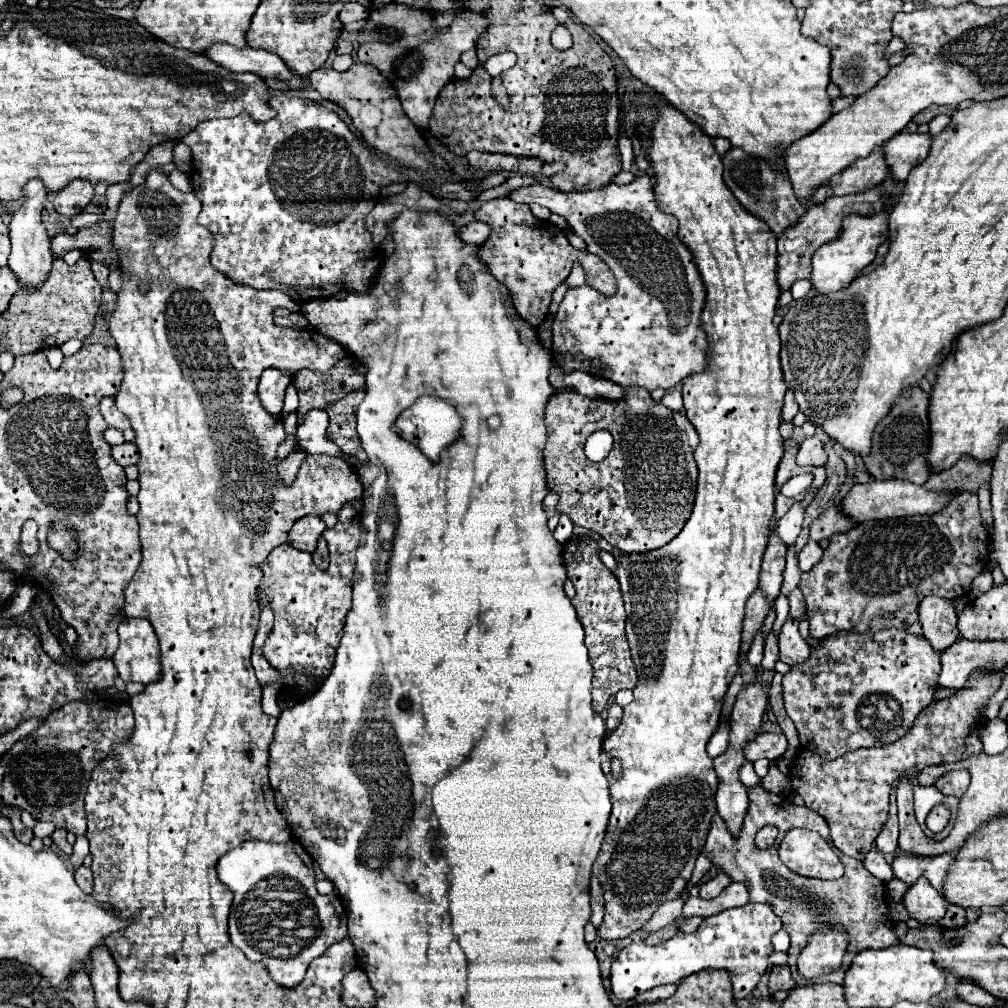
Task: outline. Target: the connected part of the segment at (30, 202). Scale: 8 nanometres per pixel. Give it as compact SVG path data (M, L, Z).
M31 180L25 186L25 198L21 208L11 216L11 254L9 254L9 268L15 274L19 286L25 288L39 288L39 284L43 284L43 280L47 280L47 272L51 270L53 264L53 252L51 252L51 238L45 230L45 226L41 224L41 208L43 202L47 200L47 190L43 186L43 182L39 180Z

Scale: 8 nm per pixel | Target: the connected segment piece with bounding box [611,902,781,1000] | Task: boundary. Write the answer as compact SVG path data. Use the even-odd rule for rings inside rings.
M753 904L723 910L717 916L703 918L693 934L677 932L663 944L649 946L643 940L625 946L611 964L611 992L619 1000L633 1000L637 994L663 984L679 984L683 978L701 970L727 970L731 974L733 998L741 1000L751 994L761 976L769 970L771 938L781 930L781 920L767 904Z

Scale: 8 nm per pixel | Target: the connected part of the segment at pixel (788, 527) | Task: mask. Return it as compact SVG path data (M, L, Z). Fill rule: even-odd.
M793 504L793 506L789 508L789 512L779 520L777 536L779 536L787 546L791 546L791 544L795 542L795 538L799 536L803 518L805 518L805 508L803 508L801 504Z

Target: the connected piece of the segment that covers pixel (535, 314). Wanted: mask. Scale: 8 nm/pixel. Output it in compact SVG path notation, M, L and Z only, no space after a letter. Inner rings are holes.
M509 198L489 200L475 212L475 220L491 226L491 236L477 250L479 260L485 262L489 272L507 286L517 314L533 328L545 320L551 304L551 294L561 282L567 280L573 264L581 264L586 283L601 294L613 296L617 292L613 272L599 256L593 256L587 250L575 250L561 228L553 226L549 220L537 220L527 204L517 204Z

